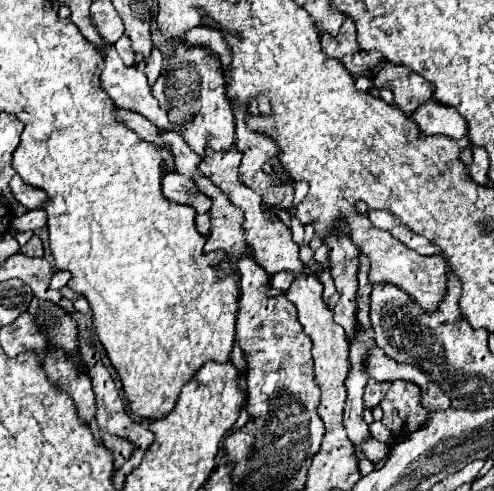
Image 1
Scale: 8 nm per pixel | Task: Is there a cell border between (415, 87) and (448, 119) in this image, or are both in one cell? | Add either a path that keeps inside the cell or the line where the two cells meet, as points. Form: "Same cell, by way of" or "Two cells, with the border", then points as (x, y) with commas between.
Two cells, with the border (410, 115), (420, 106), (433, 99)

